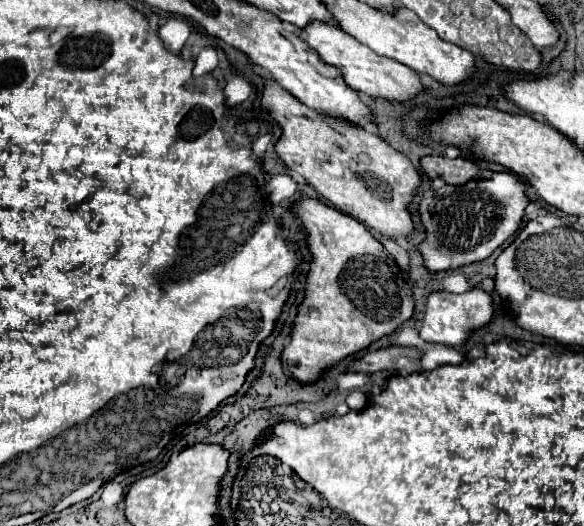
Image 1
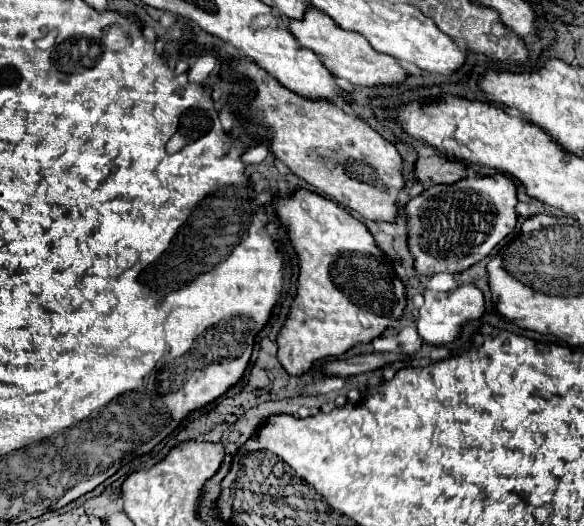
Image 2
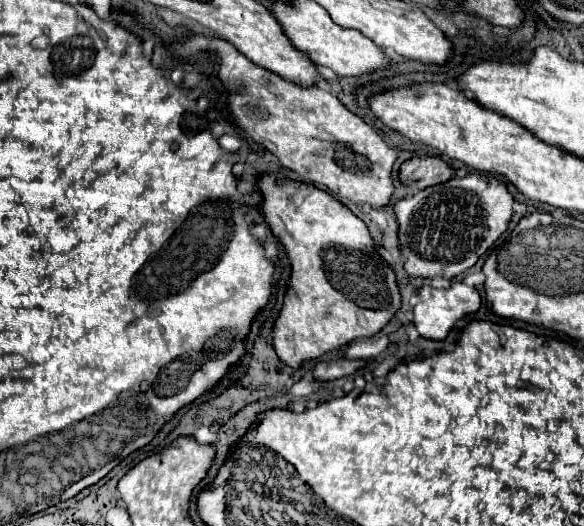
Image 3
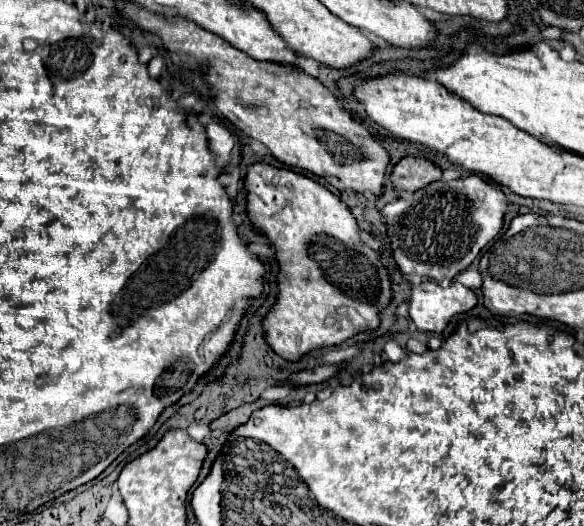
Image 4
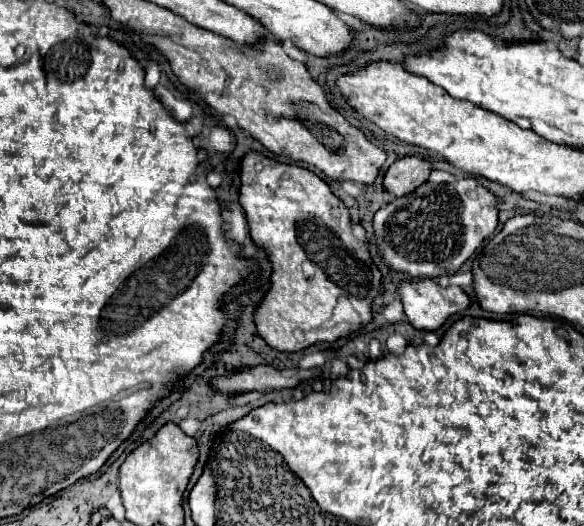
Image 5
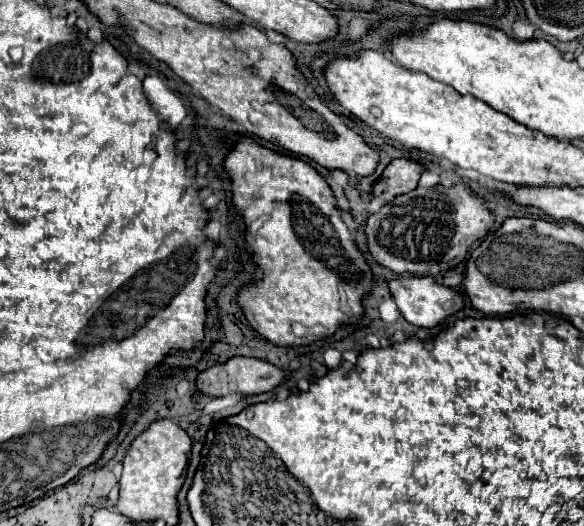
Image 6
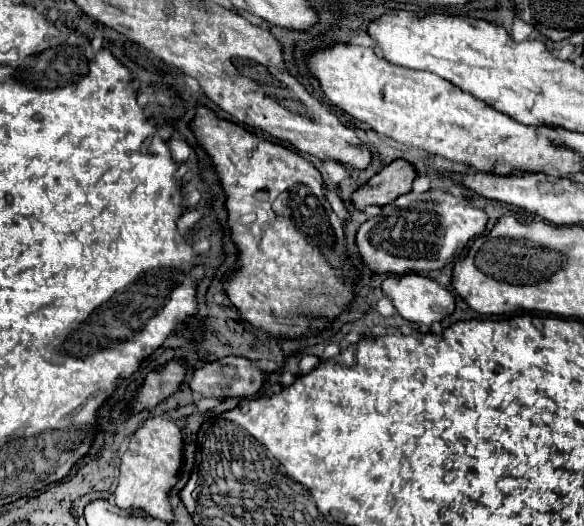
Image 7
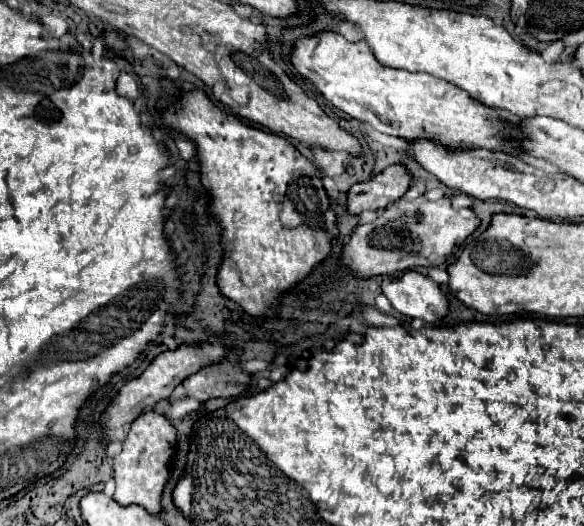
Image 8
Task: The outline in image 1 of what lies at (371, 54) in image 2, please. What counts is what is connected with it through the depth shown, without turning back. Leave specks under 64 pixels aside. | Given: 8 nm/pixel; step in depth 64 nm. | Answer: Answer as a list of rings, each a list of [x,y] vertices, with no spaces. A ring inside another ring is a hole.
[[[314,22],[314,24],[306,24],[306,28],[302,28],[302,32],[306,34],[306,44],[310,48],[314,48],[326,64],[336,66],[352,90],[364,92],[368,96],[382,96],[388,100],[398,100],[398,102],[410,100],[416,92],[422,90],[422,82],[414,70],[410,70],[408,66],[394,62],[390,58],[376,56],[360,40],[354,40],[354,36],[346,34],[342,28],[338,28],[334,24]]]

